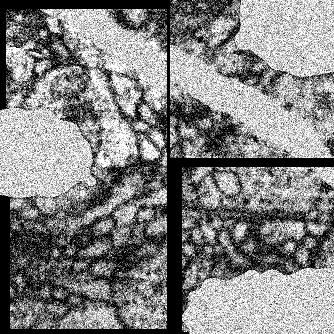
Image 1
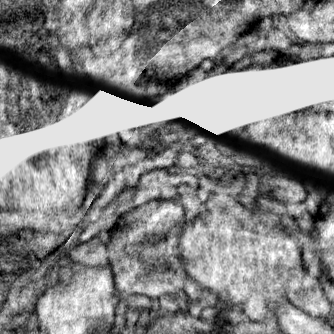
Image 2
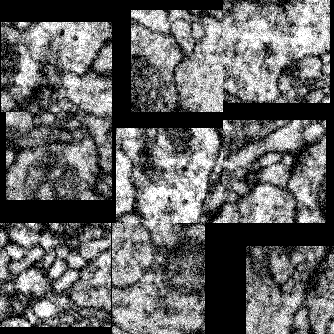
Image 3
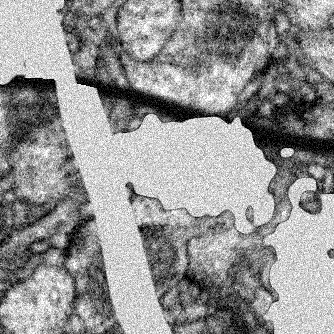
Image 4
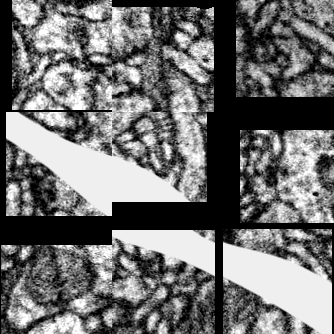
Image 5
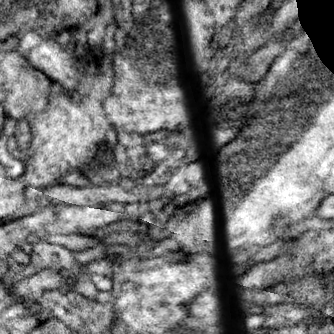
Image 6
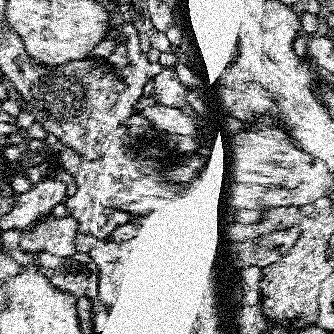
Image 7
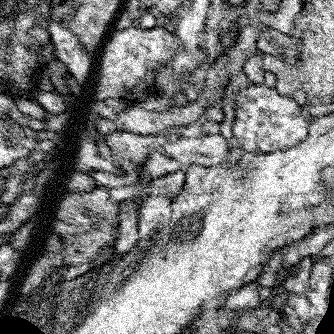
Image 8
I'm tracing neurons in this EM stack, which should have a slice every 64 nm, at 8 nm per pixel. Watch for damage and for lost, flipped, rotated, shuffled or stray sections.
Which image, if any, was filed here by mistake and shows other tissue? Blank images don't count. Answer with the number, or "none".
none

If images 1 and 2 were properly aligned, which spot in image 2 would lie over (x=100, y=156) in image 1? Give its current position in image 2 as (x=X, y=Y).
(x=71, y=105)

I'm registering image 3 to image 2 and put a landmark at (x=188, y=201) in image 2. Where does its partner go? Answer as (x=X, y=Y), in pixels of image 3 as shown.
(x=182, y=40)

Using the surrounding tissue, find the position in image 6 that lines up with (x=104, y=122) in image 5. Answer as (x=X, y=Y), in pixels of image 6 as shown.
(x=68, y=105)

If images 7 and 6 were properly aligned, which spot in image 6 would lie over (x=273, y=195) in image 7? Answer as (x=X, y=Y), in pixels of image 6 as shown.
(x=129, y=298)

